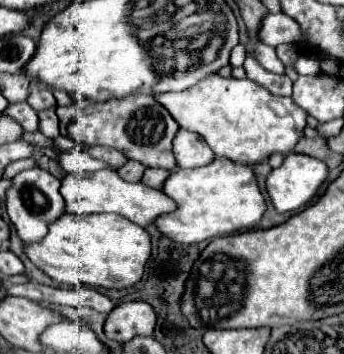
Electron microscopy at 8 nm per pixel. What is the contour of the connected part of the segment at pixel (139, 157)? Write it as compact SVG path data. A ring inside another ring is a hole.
M83 95L71 97L75 101L73 105L57 107L61 135L73 137L83 147L113 147L127 159L139 161L145 167L159 167L169 173L177 169L177 161L173 157L173 137L179 131L179 125L153 95L129 95L125 99L109 99L105 103L93 103Z

